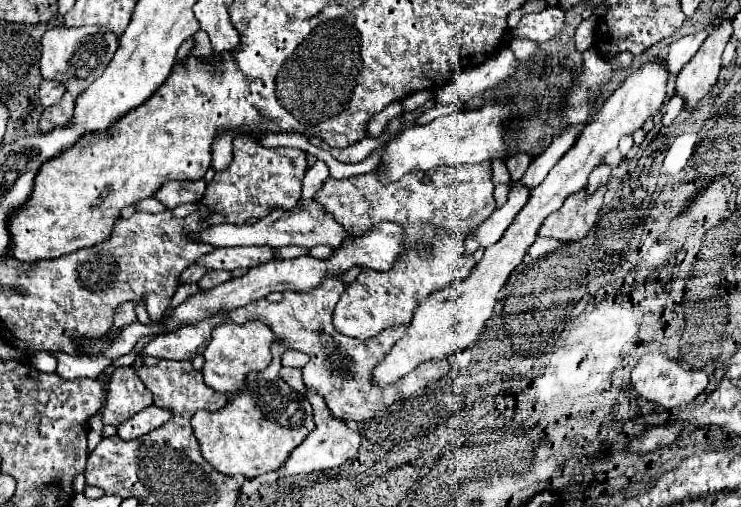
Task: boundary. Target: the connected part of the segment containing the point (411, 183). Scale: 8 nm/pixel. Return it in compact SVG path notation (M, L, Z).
M484 161L480 165L462 165L462 167L440 167L432 169L428 173L408 173L400 181L394 183L382 183L380 173L366 173L366 175L356 175L346 181L334 181L326 179L322 189L316 193L316 201L328 209L328 213L334 215L334 219L348 229L352 235L356 233L366 233L374 223L382 221L392 221L404 227L404 233L410 235L410 253L400 253L400 259L392 265L392 269L384 273L376 273L372 269L363 269L360 277L344 289L340 301L336 303L334 309L334 327L338 333L354 337L354 339L372 339L380 331L394 327L394 325L408 325L414 309L424 297L430 293L444 289L450 283L456 283L464 277L474 267L474 257L466 253L464 241L466 237L486 219L492 215L496 209L494 203L494 183L492 183L492 167L490 161Z

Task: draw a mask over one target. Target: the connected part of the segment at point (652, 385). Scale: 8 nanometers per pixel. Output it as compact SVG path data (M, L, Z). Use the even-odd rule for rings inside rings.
M654 353L654 355L644 355L636 363L636 367L632 369L632 385L642 399L652 401L670 411L670 409L688 405L698 395L702 395L708 387L708 375L704 371L688 371L688 369L680 367L676 361L668 359L666 355Z

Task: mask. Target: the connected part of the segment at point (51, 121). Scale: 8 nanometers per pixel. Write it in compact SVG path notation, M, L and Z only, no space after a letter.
M66 93L58 105L52 105L52 107L46 107L42 117L40 117L40 131L48 133L56 127L64 127L70 123L72 115L74 115L74 97L70 93Z

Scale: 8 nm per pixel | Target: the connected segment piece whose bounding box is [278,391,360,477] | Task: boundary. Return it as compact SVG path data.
M306 391L306 399L312 403L314 407L314 423L316 429L306 437L306 441L294 449L292 457L286 461L284 469L278 469L278 475L298 475L298 473L312 473L312 471L324 471L324 469L334 469L340 467L342 463L346 463L348 459L352 459L358 453L360 447L360 433L350 429L344 421L336 419L330 409L326 407L326 401L322 395Z

